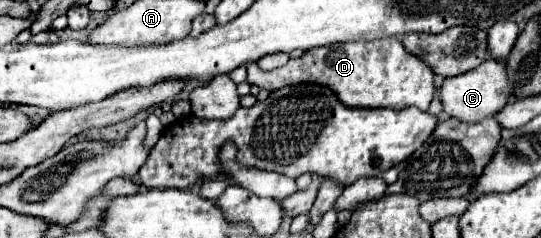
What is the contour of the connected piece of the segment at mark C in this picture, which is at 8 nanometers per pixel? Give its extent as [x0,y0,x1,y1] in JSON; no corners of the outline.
[440,58,512,122]

